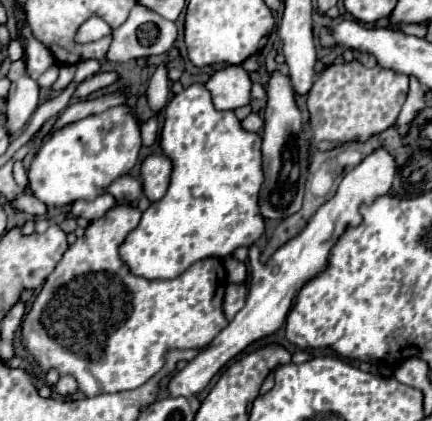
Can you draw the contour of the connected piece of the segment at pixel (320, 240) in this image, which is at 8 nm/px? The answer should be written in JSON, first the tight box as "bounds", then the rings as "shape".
{"bounds":[167,149,395,397],"shape":[[[377,149],[369,157],[365,157],[357,167],[353,167],[341,181],[337,193],[313,215],[313,219],[307,223],[303,233],[299,233],[295,239],[287,241],[285,247],[279,247],[267,263],[253,261],[251,263],[251,283],[249,283],[249,295],[245,307],[235,315],[235,319],[207,345],[203,351],[193,357],[181,371],[175,373],[175,377],[169,381],[167,389],[171,397],[193,397],[199,391],[203,391],[209,381],[219,373],[219,369],[231,361],[237,353],[241,353],[249,343],[275,333],[287,319],[287,313],[293,305],[295,295],[301,291],[301,287],[323,273],[329,265],[329,251],[333,249],[335,241],[349,229],[361,223],[361,205],[373,203],[379,195],[389,193],[391,181],[395,175],[395,161],[385,149]]]}

